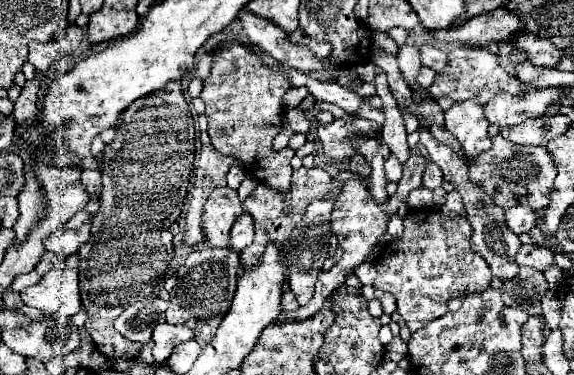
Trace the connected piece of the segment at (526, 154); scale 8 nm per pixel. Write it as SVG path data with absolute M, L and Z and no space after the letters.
M491 124L488 128L488 135L493 147L479 155L475 163L469 165L469 179L471 183L479 185L495 205L509 209L515 205L529 205L535 213L545 211L549 205L551 191L555 189L553 179L557 175L555 163L551 155L547 153L547 147L527 147L527 145L515 145L503 138L500 134L500 127Z

